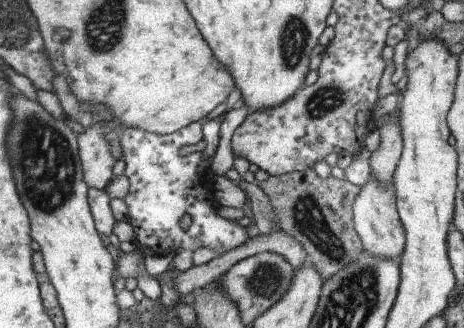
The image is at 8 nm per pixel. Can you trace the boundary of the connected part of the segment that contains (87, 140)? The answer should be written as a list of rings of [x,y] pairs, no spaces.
[[[98,123],[85,128],[85,132],[76,137],[82,179],[89,189],[101,191],[113,174],[111,168],[115,161],[103,138],[108,130],[104,123]]]

